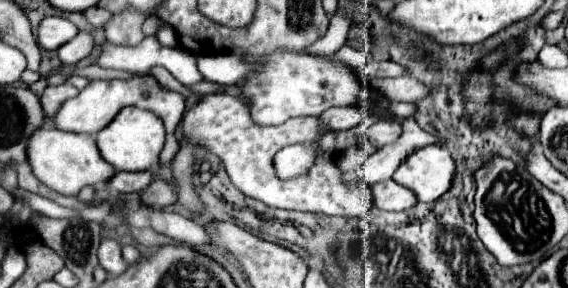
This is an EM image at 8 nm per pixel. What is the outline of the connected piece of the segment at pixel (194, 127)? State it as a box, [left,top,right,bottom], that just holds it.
[173,94,373,220]

